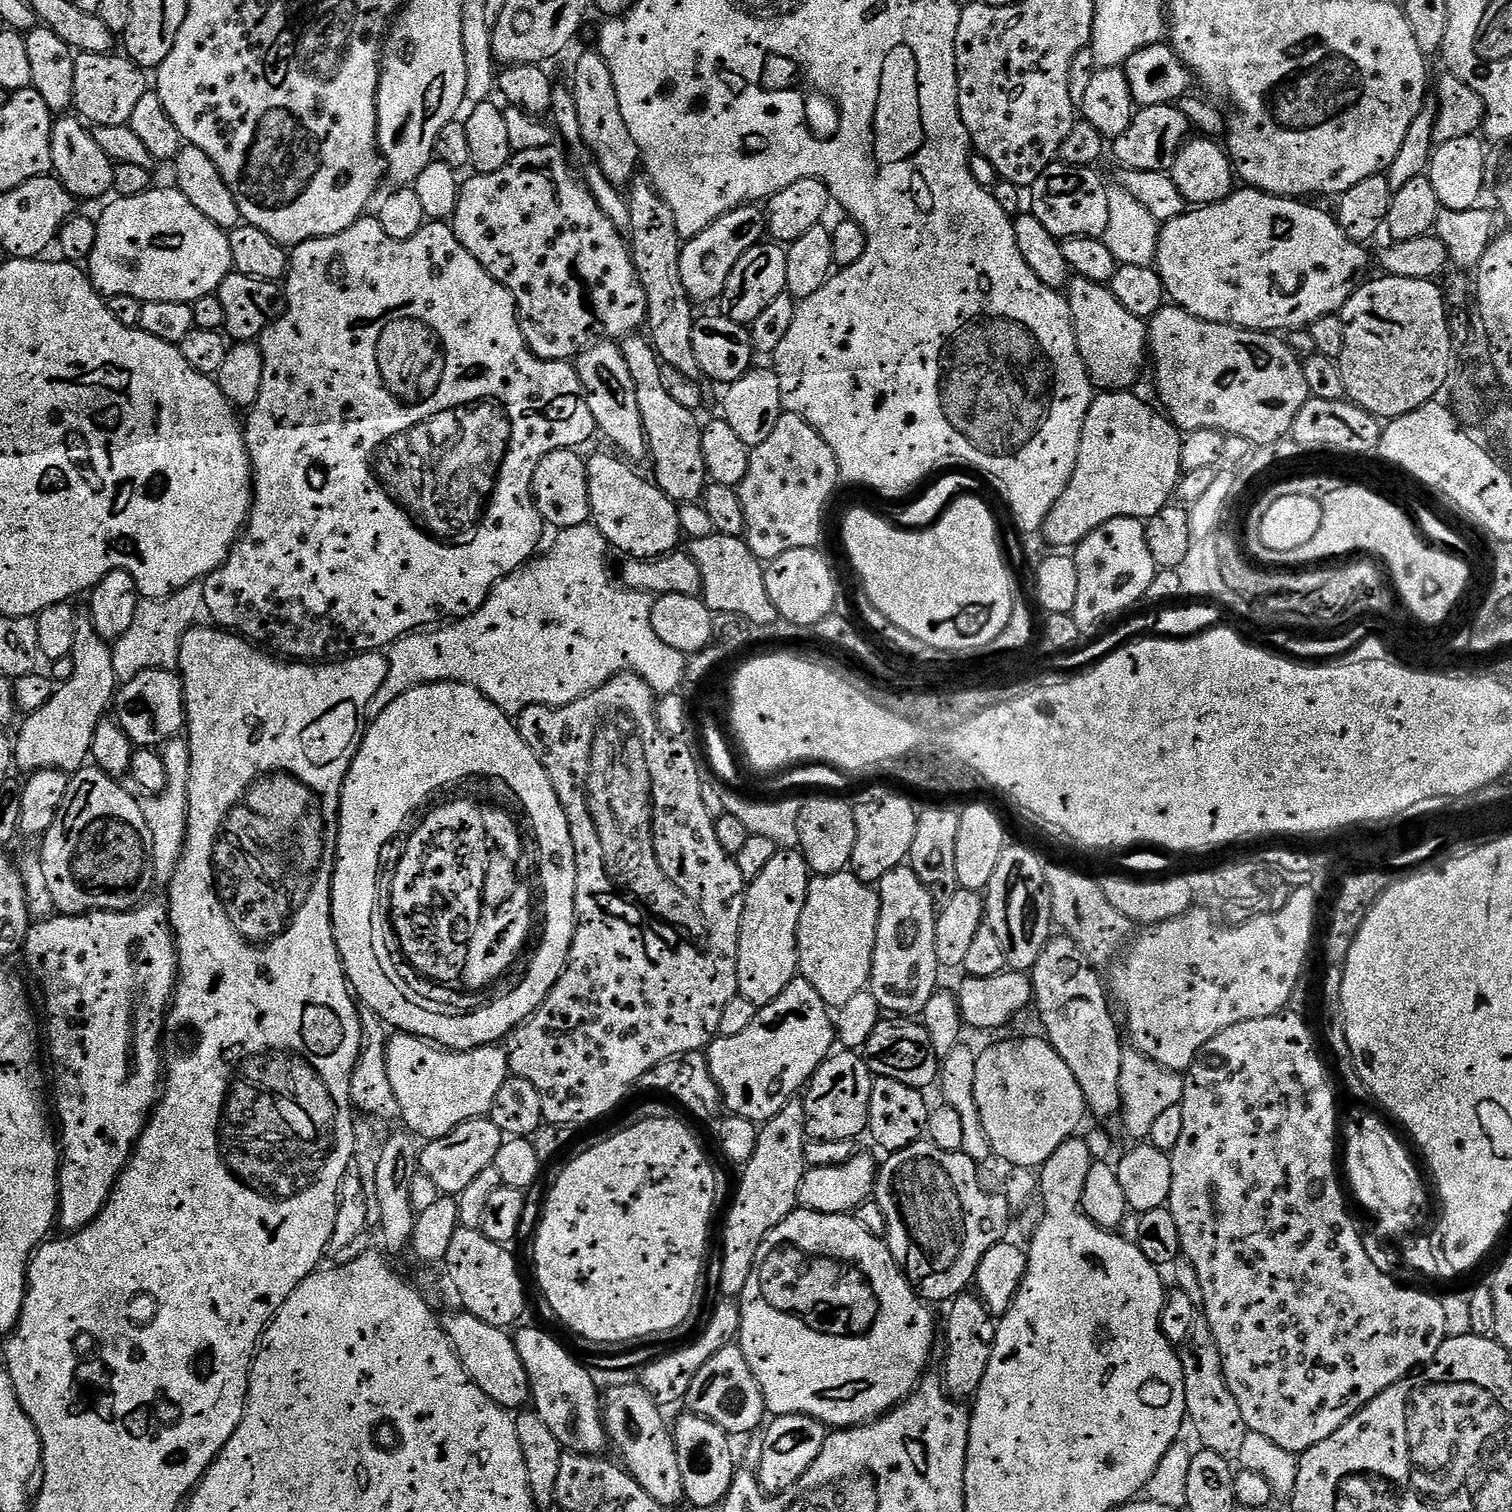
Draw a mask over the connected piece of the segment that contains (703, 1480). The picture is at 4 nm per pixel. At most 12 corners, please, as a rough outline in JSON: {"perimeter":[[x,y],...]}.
{"perimeter":[[689,1412],[672,1429],[685,1501],[717,1507],[736,1473],[731,1439]]}

